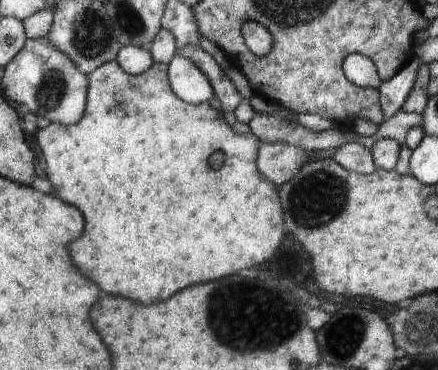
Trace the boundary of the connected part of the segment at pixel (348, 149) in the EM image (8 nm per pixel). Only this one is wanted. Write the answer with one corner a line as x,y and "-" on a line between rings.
361,143
341,144
331,158
338,162
339,166
357,174
371,174
377,168
377,164
373,161
373,151

